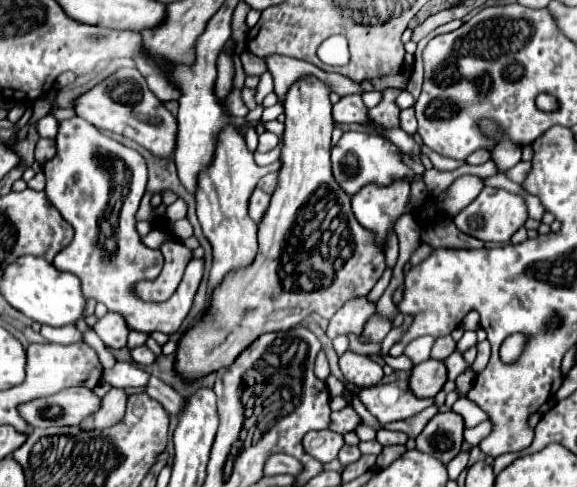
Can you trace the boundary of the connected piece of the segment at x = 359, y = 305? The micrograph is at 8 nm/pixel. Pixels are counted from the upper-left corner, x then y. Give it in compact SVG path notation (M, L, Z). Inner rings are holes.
M363 297L351 299L331 317L327 335L331 339L335 339L337 335L343 335L343 333L359 335L367 323L369 315L373 315L373 313L375 313L375 307L367 299L363 299Z

